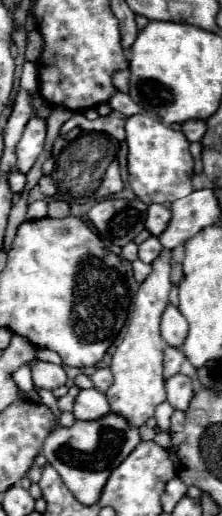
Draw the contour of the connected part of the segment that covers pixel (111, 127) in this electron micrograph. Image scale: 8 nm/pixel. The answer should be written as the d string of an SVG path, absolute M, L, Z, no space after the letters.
M75 114L71 120L65 122L65 126L60 129L60 133L66 136L69 130L72 130L75 126L81 126L83 130L99 130L99 132L105 132L105 134L117 138L117 140L125 140L123 124L125 124L125 120L121 116L117 116L117 114L99 116L97 120L87 120L85 116Z

